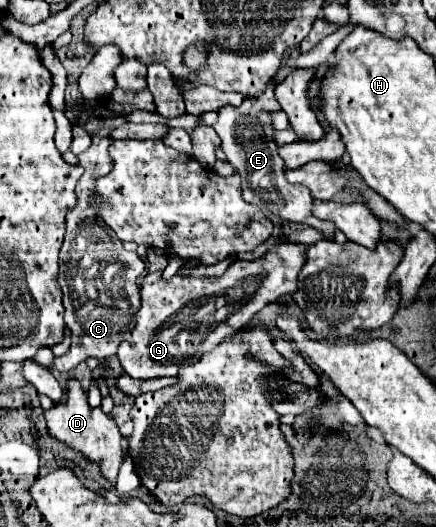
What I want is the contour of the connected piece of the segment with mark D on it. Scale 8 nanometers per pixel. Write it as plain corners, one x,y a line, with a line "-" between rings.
75,377
67,379
67,401
53,403
53,407
45,411
45,419
47,419
47,429
55,439
81,451
91,461
97,461
105,477
109,477
109,481
115,483
119,465
123,461
123,435
119,433
117,423
107,413
103,413
101,407
91,407
87,403
87,393
81,387
79,379

